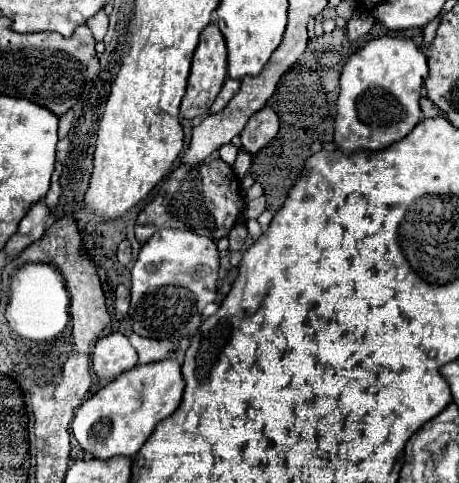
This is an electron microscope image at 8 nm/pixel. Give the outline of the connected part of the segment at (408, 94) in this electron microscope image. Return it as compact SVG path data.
M376 38L350 56L340 76L334 144L340 152L378 152L406 138L422 120L420 90L428 76L426 56L412 40Z

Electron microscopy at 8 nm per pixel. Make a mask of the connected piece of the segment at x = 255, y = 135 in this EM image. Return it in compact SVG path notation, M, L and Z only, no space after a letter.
M262 108L256 112L248 124L244 126L240 138L242 138L242 150L256 154L260 148L264 148L274 136L278 134L278 116L272 108Z

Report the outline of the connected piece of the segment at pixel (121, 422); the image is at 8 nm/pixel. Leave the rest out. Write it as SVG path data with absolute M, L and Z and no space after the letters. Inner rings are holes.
M176 360L140 364L112 380L78 408L72 420L72 434L78 444L96 458L106 460L112 456L134 456L148 440L154 426L178 408L182 394L184 376L182 366Z

